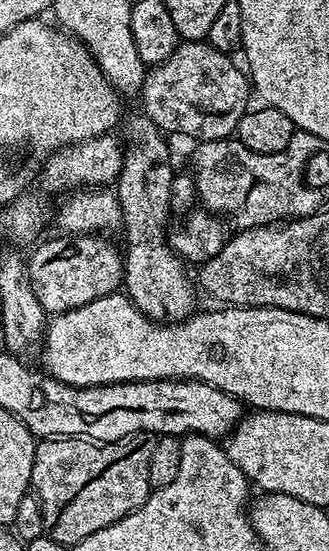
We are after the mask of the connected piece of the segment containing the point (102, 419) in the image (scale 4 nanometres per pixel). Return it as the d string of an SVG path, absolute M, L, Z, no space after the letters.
M123 382L106 386L106 398L78 398L78 438L102 443L130 436L130 432L150 432L157 436L202 434L220 440L231 434L241 417L240 399L205 382Z

